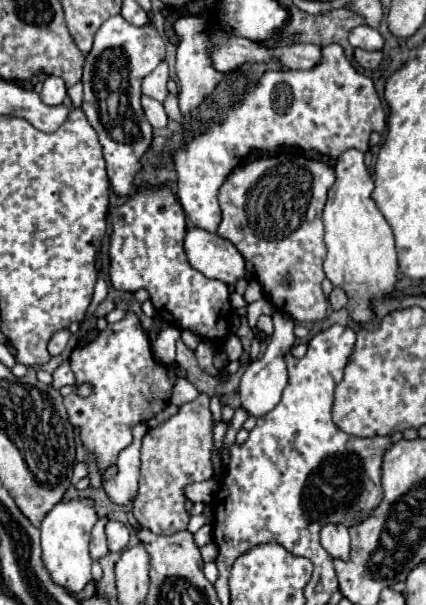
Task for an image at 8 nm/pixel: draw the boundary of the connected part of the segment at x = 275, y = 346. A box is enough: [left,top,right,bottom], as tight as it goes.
[240,312,296,418]

